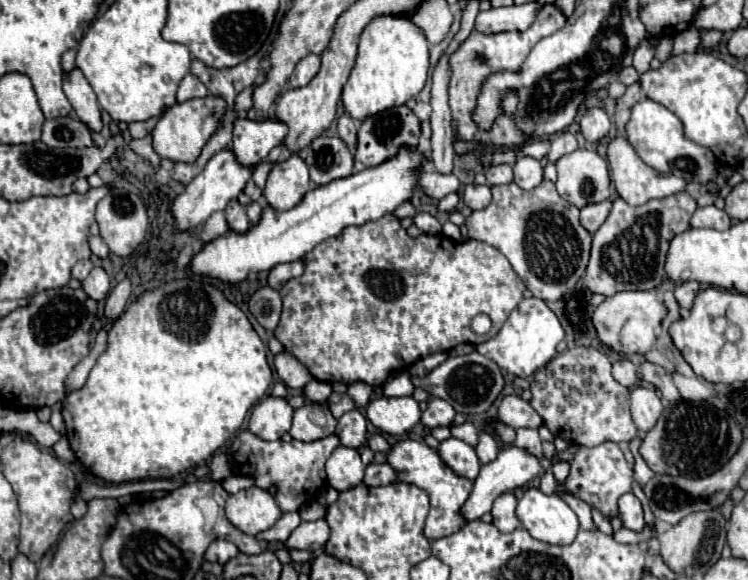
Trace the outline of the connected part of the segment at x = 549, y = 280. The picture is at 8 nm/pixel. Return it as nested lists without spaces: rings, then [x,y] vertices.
[[[543,180],[533,190],[523,190],[515,182],[491,190],[491,204],[465,220],[469,238],[501,250],[535,298],[559,300],[579,282],[589,262],[591,234],[579,224],[579,208],[565,202],[551,180]]]

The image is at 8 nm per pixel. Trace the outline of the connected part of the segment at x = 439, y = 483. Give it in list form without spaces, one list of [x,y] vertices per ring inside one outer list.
[[[399,440],[389,450],[387,464],[397,472],[397,480],[399,482],[409,482],[409,484],[415,484],[415,486],[419,486],[419,488],[429,492],[429,496],[431,496],[431,510],[429,510],[429,516],[427,516],[427,522],[425,522],[425,530],[423,530],[427,540],[437,540],[437,538],[449,536],[455,530],[461,530],[465,526],[465,520],[459,516],[459,508],[463,506],[467,496],[471,494],[473,482],[469,478],[463,478],[463,476],[455,474],[441,460],[437,450],[433,450],[425,442]]]

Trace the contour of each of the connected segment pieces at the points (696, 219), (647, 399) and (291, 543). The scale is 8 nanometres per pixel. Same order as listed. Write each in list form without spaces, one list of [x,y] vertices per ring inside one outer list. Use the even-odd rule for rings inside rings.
[[[705,206],[697,208],[697,212],[691,218],[691,228],[715,228],[715,230],[727,230],[731,226],[731,218],[715,208],[715,206]]]
[[[635,386],[631,390],[631,418],[641,434],[649,432],[663,412],[663,404],[653,388]]]
[[[315,520],[315,522],[301,522],[299,528],[289,536],[285,542],[287,548],[291,550],[321,550],[331,536],[331,530],[327,526],[327,520]]]

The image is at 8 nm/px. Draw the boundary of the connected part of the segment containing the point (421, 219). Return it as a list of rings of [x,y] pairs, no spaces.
[[[421,212],[421,214],[417,214],[417,216],[413,218],[413,222],[415,222],[415,226],[417,226],[421,232],[425,232],[425,234],[439,234],[439,232],[441,232],[441,224],[439,224],[437,218],[431,216],[431,214]]]

